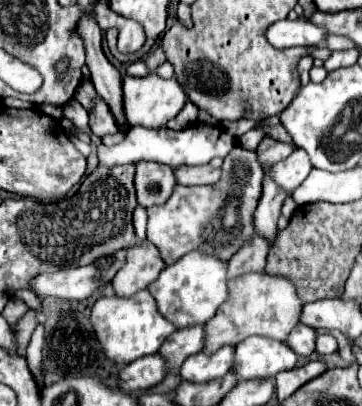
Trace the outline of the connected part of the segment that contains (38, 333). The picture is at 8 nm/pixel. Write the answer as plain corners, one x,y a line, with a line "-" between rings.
38,324
32,338
30,338
30,344
28,344
28,354
26,354
26,360
28,360
28,366
30,366
30,372
34,374
34,378
38,380
40,388
42,388
42,382
38,378
38,366
42,362
42,346
44,346
44,326

